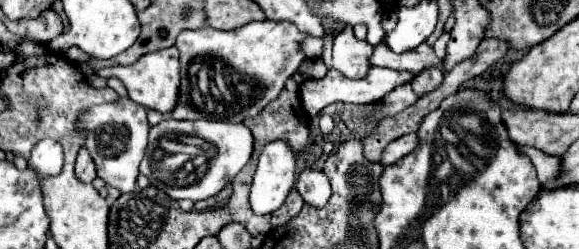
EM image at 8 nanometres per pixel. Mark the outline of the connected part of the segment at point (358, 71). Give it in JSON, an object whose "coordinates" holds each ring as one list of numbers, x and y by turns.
{"coordinates":[[347,25,333,39,331,63,345,77,361,79,371,67,369,63,371,53,373,53,373,47,365,40,356,39,352,27]]}

